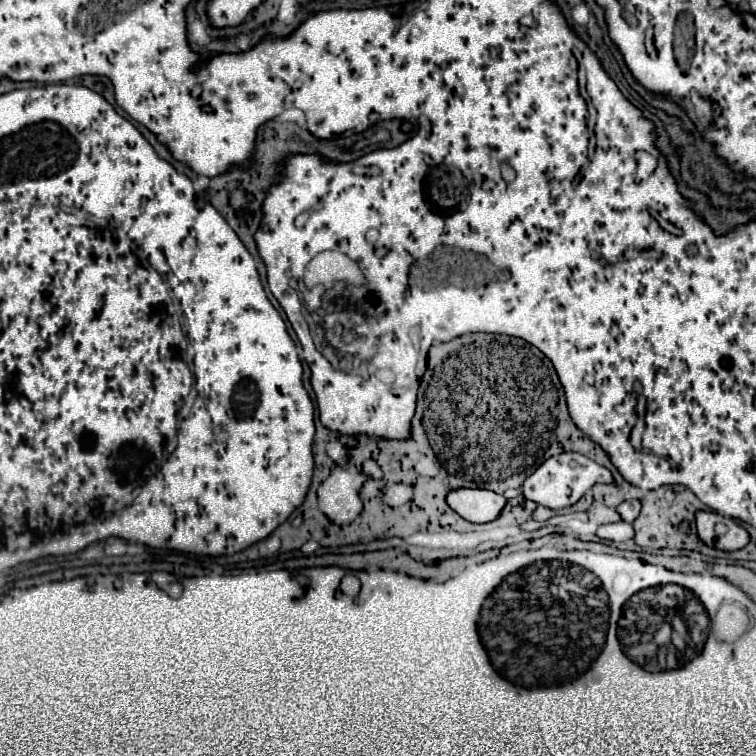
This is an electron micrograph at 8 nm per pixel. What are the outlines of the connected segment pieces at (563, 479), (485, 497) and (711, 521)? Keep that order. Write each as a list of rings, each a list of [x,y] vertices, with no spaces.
[[[560,453],[556,457],[550,457],[548,461],[544,461],[530,477],[526,477],[524,493],[526,493],[526,499],[532,499],[544,507],[562,509],[562,507],[574,505],[596,481],[610,483],[612,481],[610,471],[598,463],[592,463],[592,459],[586,459],[578,453]]]
[[[454,489],[448,493],[448,505],[466,521],[494,521],[502,509],[498,495],[488,489]]]
[[[696,511],[696,529],[708,547],[722,551],[742,549],[750,541],[748,531],[738,521],[714,511]]]

